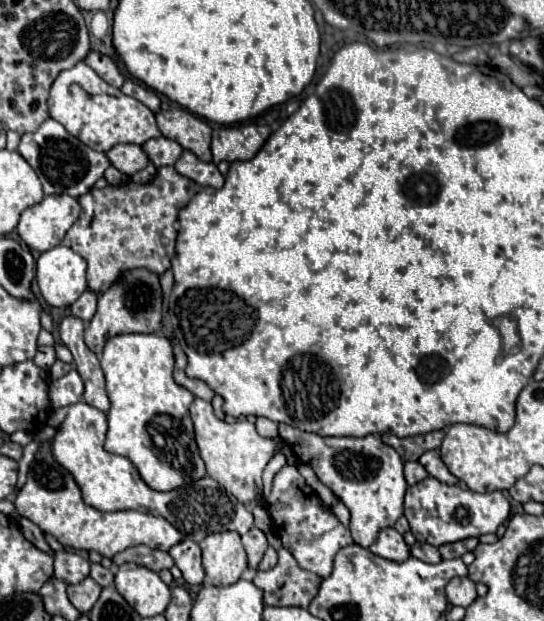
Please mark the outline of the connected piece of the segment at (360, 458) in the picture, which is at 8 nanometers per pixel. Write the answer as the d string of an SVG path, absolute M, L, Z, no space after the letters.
M279 424L279 438L283 442L287 442L289 448L293 450L293 454L301 462L309 464L313 468L313 472L317 474L317 478L325 486L329 486L333 490L333 494L339 496L341 502L349 508L349 512L351 512L349 530L351 530L355 544L359 544L363 548L371 546L371 542L375 542L379 530L393 526L397 522L397 518L403 516L403 496L405 496L405 490L407 490L407 482L403 478L403 460L399 458L399 454L393 448L385 446L379 436L369 434L369 436L363 436L363 438L347 438L347 436L333 438L333 436L319 436L319 434L303 432L303 430L293 428L289 424Z

